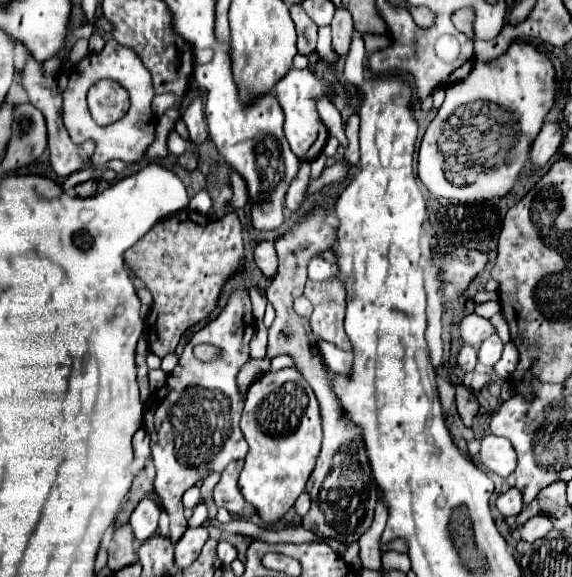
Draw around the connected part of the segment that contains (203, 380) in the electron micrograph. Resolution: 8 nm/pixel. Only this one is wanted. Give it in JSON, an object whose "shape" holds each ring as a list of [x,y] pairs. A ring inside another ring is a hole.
{"shape":[[[236,288],[228,296],[222,312],[190,338],[178,366],[168,374],[166,384],[146,402],[144,428],[152,438],[150,450],[156,466],[154,488],[162,508],[168,512],[172,542],[178,542],[186,532],[182,494],[210,472],[222,472],[230,462],[242,460],[248,452],[248,444],[238,428],[244,404],[238,394],[236,374],[250,358],[250,338],[246,338],[246,330],[252,330],[252,324],[254,316],[248,290]],[[204,342],[218,348],[218,356],[212,362],[200,362],[192,354],[192,348]]]}

